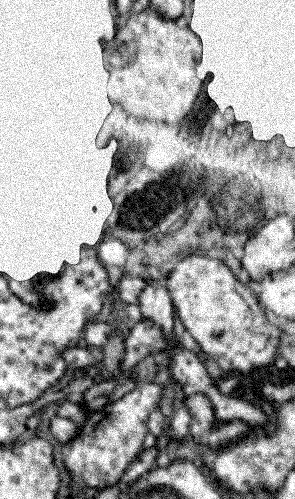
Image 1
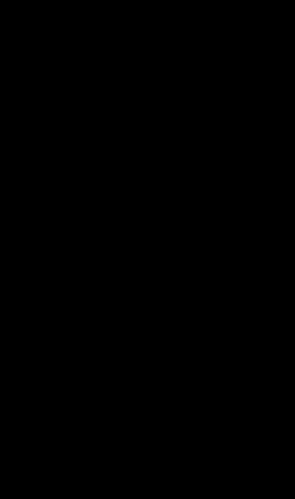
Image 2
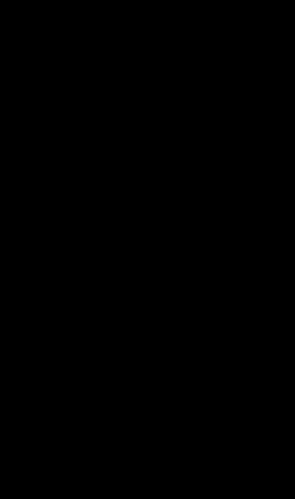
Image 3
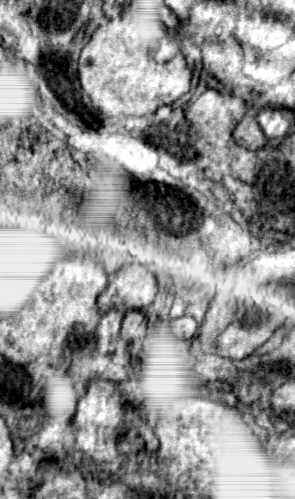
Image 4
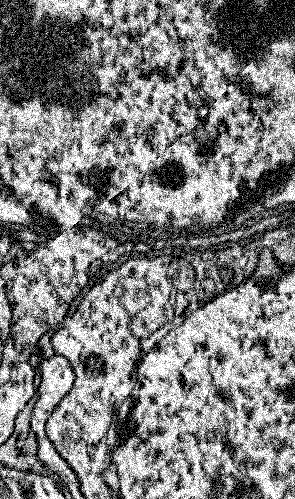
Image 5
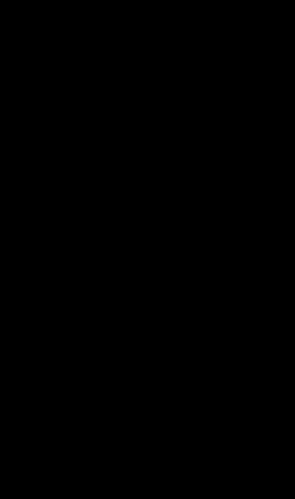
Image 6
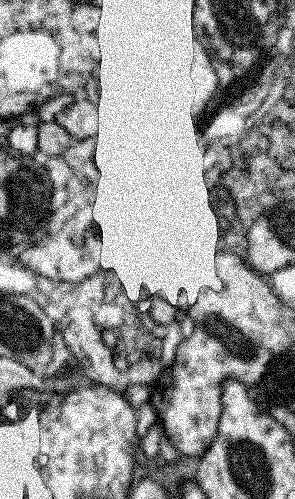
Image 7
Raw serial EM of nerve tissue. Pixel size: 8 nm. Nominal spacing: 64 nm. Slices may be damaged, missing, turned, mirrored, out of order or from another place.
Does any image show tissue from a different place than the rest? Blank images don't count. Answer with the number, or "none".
5

